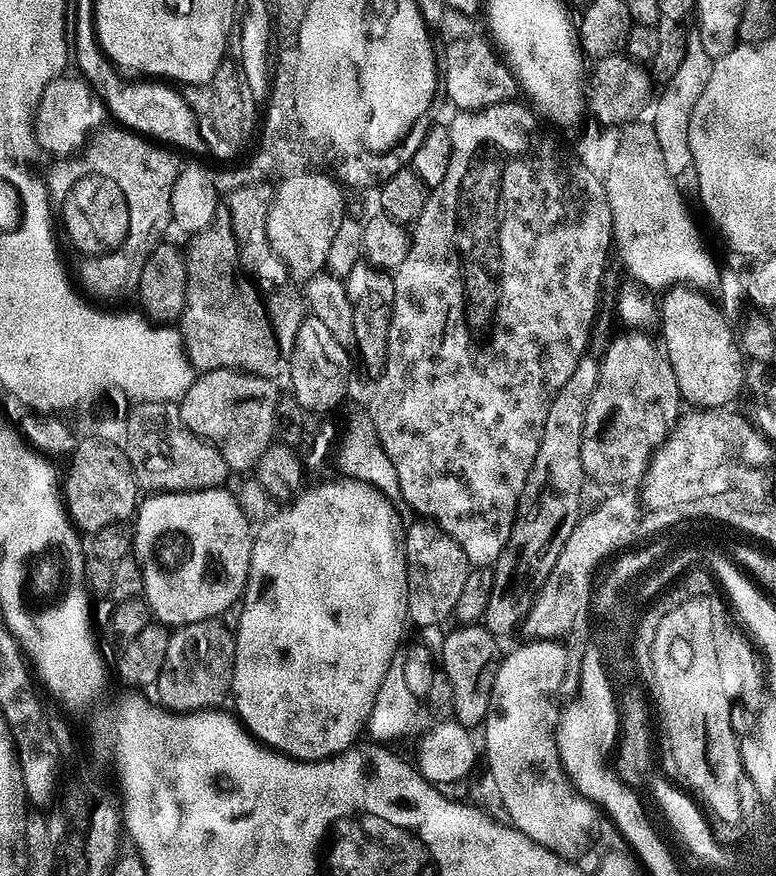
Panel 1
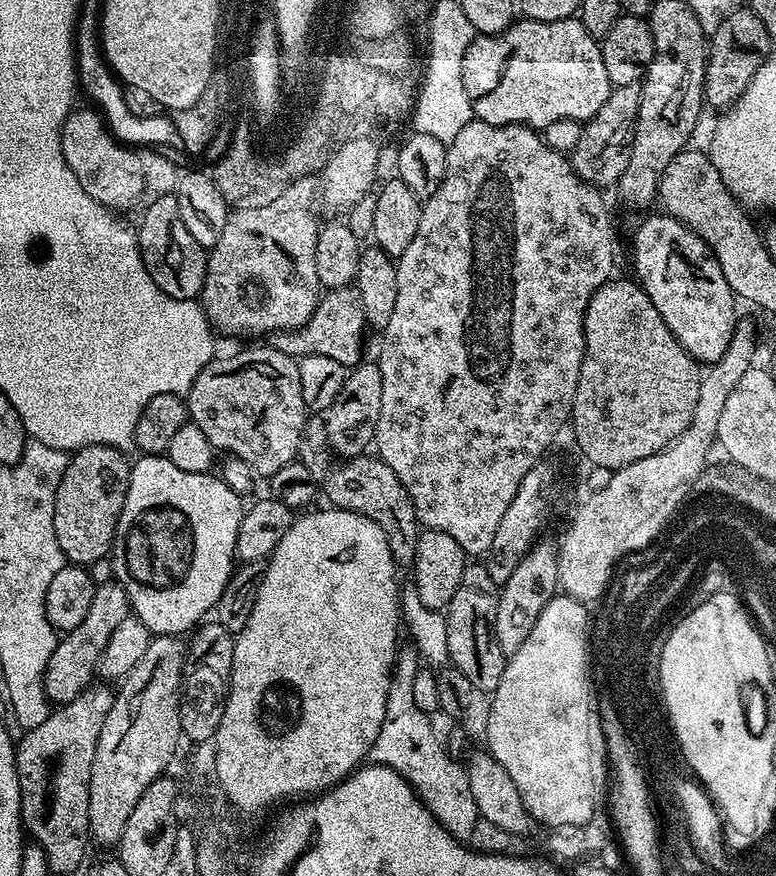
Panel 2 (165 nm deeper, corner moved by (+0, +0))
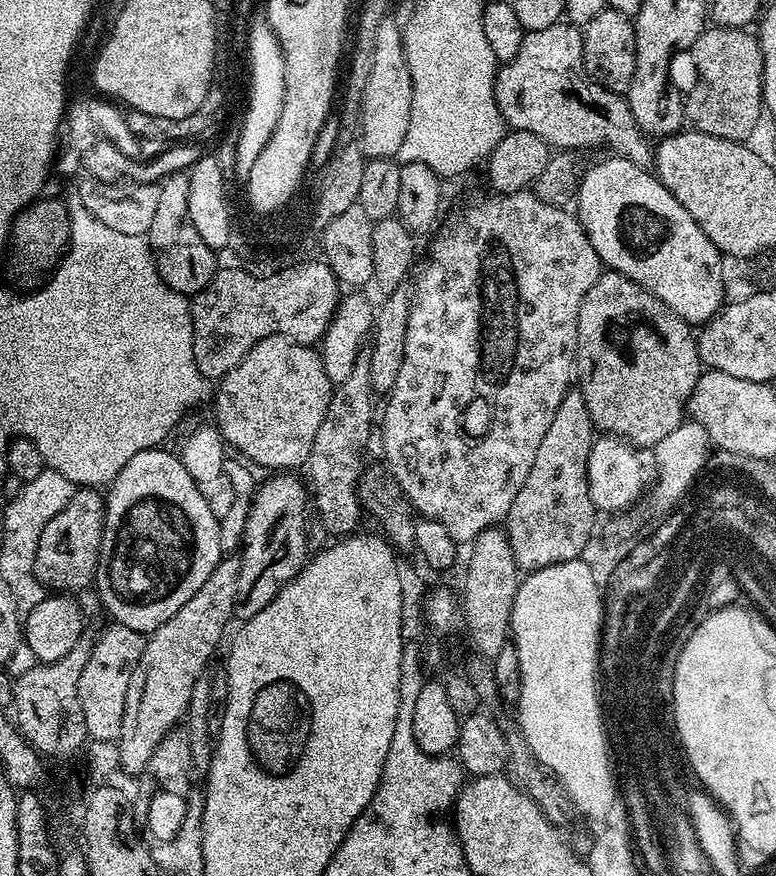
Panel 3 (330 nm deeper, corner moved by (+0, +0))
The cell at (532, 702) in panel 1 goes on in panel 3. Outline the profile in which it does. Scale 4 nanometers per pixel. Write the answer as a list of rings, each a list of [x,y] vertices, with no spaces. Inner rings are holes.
[[[582,559],[562,562],[554,566],[546,566],[537,572],[529,572],[521,579],[520,589],[518,589],[514,598],[510,632],[514,637],[514,646],[518,650],[518,662],[522,670],[520,699],[518,701],[518,707],[520,707],[518,719],[520,721],[520,729],[524,732],[524,737],[530,746],[530,750],[538,758],[540,765],[556,775],[558,782],[566,790],[566,794],[572,800],[573,806],[576,807],[577,813],[581,817],[584,815],[607,818],[610,814],[608,806],[613,803],[613,799],[618,794],[618,783],[617,777],[614,775],[614,759],[609,747],[609,731],[606,727],[606,717],[602,711],[602,696],[598,691],[598,665],[602,659],[601,629],[606,613],[605,601],[604,604],[600,601],[600,591],[602,591],[602,585],[594,580],[590,566]]]

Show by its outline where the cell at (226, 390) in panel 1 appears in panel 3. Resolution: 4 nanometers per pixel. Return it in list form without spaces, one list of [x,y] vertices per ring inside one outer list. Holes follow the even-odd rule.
[[[271,336],[262,342],[258,342],[254,346],[254,350],[250,350],[250,354],[246,354],[246,358],[242,358],[242,362],[238,362],[238,366],[234,366],[234,370],[230,370],[225,376],[218,381],[216,392],[216,419],[214,425],[223,436],[225,445],[229,449],[237,448],[241,452],[239,455],[245,461],[251,462],[257,469],[260,468],[276,468],[272,470],[296,470],[296,467],[307,465],[308,455],[311,453],[311,447],[314,445],[314,436],[318,433],[318,426],[326,417],[327,407],[330,405],[331,396],[333,394],[334,385],[330,382],[330,378],[326,378],[326,370],[322,366],[322,358],[319,351],[315,347],[307,344],[296,344],[292,340],[287,340],[285,336]]]

